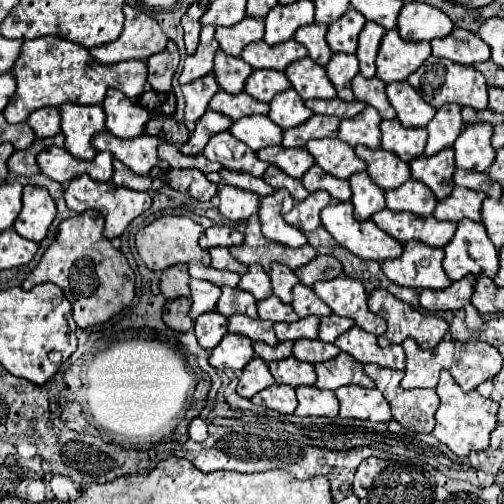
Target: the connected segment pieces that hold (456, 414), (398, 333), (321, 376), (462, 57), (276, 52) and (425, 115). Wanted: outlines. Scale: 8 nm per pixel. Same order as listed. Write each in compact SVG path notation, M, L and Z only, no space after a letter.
M441 372L441 380L437 384L437 394L441 398L441 404L435 412L435 428L433 436L439 438L443 444L447 444L457 456L467 456L471 450L487 450L489 446L489 434L495 430L495 414L497 414L497 402L483 398L477 390L463 392L451 372Z
M381 288L371 292L369 310L387 320L387 332L383 336L379 336L379 346L383 346L383 348L389 344L401 344L405 338L415 338L421 348L429 350L429 348L435 348L445 338L445 334L449 332L449 324L443 318L429 314L429 312L417 312L409 304L397 300L391 292L381 290Z
M341 352L339 356L335 356L323 364L315 364L315 372L317 372L315 386L323 388L323 390L337 390L347 384L357 384L357 386L365 386L365 388L375 386L375 382L363 372L363 364L355 362L345 352Z
M455 28L447 38L431 42L433 56L449 58L463 66L473 66L491 58L491 48L473 32Z
M263 40L253 42L243 48L241 58L251 66L251 68L269 68L269 70L285 70L289 64L293 64L299 58L305 58L307 50L295 42L287 40L275 46L267 46Z
M391 82L387 84L387 96L391 106L397 112L397 120L405 128L423 128L435 116L435 108L431 108L409 82Z

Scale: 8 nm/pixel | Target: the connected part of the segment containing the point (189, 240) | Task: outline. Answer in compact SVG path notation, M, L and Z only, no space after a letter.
M163 216L163 218L157 218L155 222L151 222L149 226L141 228L135 234L135 246L137 246L139 256L147 264L147 268L155 270L155 272L161 272L161 270L165 270L173 264L179 264L179 262L189 264L189 262L195 262L195 260L209 266L209 254L205 250L201 250L201 246L199 246L201 232L203 232L203 228L197 222L193 222L191 218Z

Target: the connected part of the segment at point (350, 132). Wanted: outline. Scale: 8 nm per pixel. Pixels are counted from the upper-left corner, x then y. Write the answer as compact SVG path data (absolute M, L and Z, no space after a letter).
M367 106L359 116L341 120L339 140L343 140L349 146L363 144L363 146L375 150L381 146L379 124L381 124L379 112L373 106Z

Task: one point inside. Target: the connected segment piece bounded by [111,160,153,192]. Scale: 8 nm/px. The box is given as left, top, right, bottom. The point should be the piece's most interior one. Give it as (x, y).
(123, 176)

